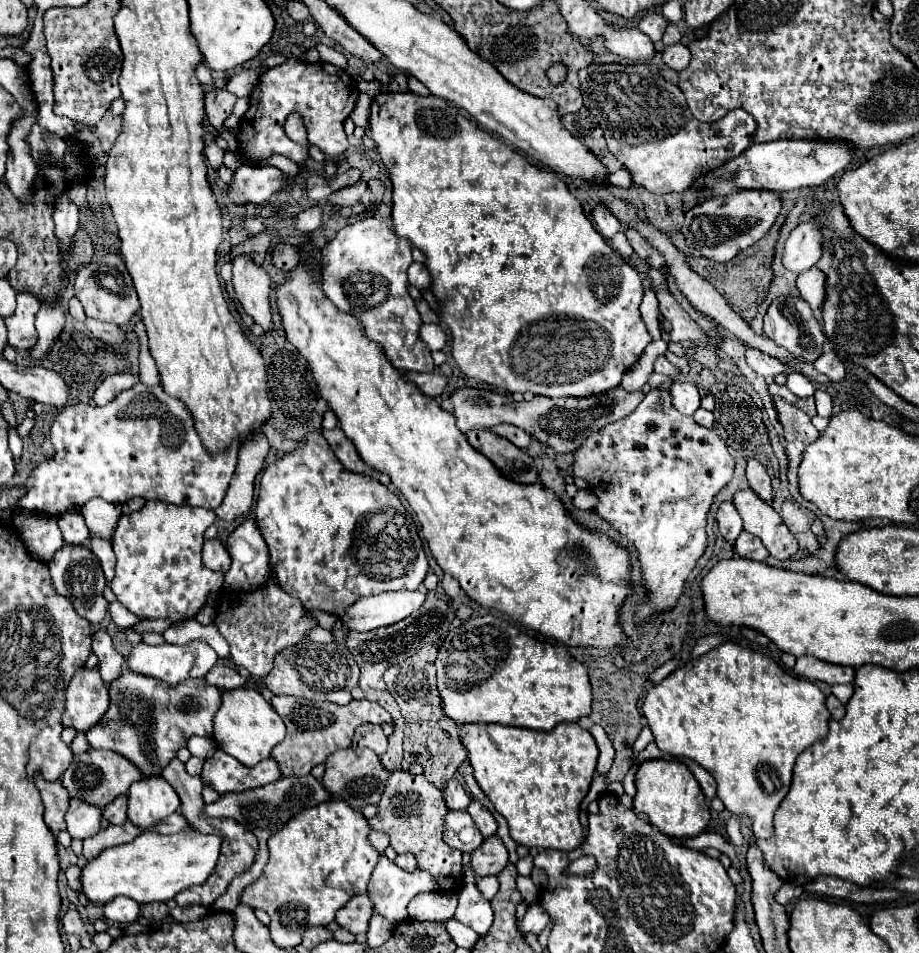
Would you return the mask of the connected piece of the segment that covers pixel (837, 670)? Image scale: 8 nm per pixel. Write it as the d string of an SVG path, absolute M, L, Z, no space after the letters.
M799 657L793 671L809 681L823 681L827 685L853 683L853 679L855 679L853 667L833 665L833 663L825 663L821 659L813 659L813 657Z

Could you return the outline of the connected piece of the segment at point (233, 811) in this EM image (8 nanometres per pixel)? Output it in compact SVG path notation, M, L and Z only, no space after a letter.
M307 775L307 777L281 777L275 783L257 787L257 789L251 789L251 791L243 791L243 793L225 793L215 803L205 805L203 811L209 817L231 817L237 823L241 823L247 831L251 831L259 841L259 849L257 849L257 855L255 855L255 865L249 867L249 871L241 873L237 879L233 879L231 887L225 891L225 895L221 899L217 899L213 909L215 911L223 909L223 911L231 913L239 905L239 897L245 891L245 887L251 885L261 875L261 871L263 871L263 867L265 867L265 863L269 859L267 839L273 833L277 833L297 813L301 813L301 811L305 811L309 807L315 807L315 805L319 805L323 801L329 801L329 799L331 799L331 793L325 791L323 783L319 779L315 779L313 775Z

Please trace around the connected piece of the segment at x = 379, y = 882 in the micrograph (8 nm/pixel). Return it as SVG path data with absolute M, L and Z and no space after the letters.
M385 855L379 857L369 881L369 897L379 915L393 925L401 923L401 919L407 919L407 903L421 891L439 891L427 871L417 869L409 873Z

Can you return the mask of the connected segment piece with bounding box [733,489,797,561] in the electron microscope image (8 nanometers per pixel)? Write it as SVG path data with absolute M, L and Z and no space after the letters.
M751 489L735 493L733 505L743 519L743 529L751 535L757 535L771 557L787 561L791 559L791 555L797 553L797 539L783 525L783 519L769 503L761 501Z

